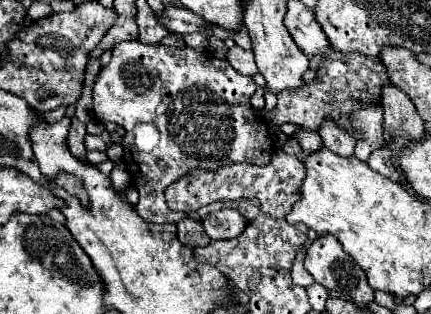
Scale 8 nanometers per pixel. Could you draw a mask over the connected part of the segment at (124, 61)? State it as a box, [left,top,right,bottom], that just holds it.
[93,40,273,222]

